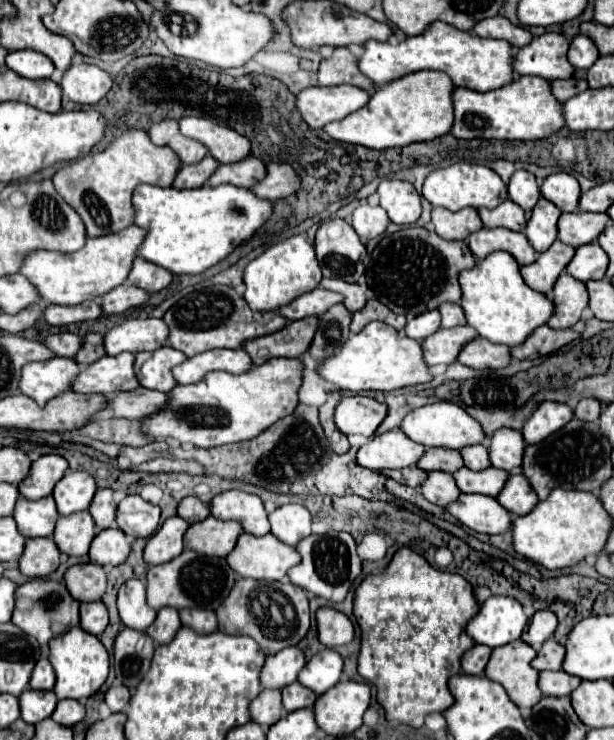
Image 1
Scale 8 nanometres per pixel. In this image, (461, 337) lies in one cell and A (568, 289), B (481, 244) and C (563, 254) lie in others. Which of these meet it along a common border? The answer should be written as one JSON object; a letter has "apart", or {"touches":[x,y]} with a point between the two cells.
{"A":"apart","B":"apart","C":"apart"}

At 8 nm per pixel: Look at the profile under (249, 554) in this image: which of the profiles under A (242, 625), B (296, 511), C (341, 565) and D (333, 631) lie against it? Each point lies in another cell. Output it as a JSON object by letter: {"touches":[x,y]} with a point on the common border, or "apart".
{"A":{"touches":[261,579]},"B":{"touches":[281,540]},"C":{"touches":[295,564]},"D":"apart"}

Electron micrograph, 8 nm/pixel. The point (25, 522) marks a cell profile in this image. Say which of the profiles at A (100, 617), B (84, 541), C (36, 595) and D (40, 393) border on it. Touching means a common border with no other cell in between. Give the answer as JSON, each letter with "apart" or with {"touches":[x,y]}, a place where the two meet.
{"A":"apart","B":{"touches":[55,526]},"C":"apart","D":"apart"}

